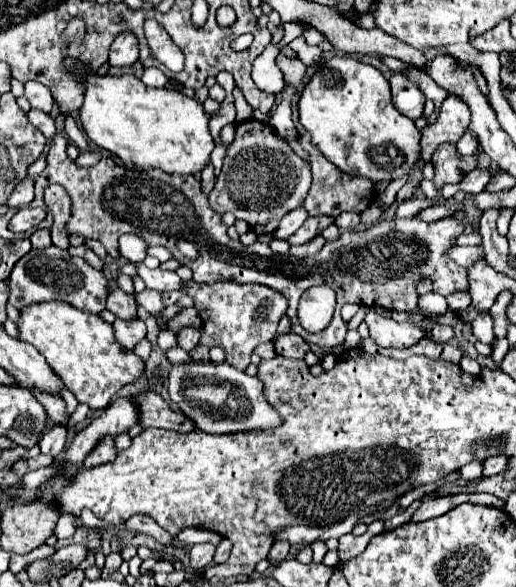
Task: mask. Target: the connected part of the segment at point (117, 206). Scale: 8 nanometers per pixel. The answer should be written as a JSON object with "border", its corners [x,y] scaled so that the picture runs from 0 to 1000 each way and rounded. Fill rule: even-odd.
{"border":[[[120,227],[109,230],[97,245],[97,254],[89,264],[91,283],[81,291],[81,298],[70,302],[70,339],[58,346],[62,353],[85,353],[83,329],[91,315],[112,312],[128,319],[130,329],[138,337],[138,371],[130,380],[130,392],[138,399],[167,400],[174,407],[190,407],[194,414],[202,414],[205,428],[213,431],[213,438],[229,441],[233,428],[229,428],[229,404],[240,397],[256,397],[267,400],[287,414],[298,417],[318,417],[333,428],[337,441],[345,441],[353,451],[364,451],[376,462],[376,479],[391,479],[391,482],[419,482],[419,479],[438,479],[438,475],[453,475],[461,482],[508,482],[519,486],[535,496],[543,496],[554,509],[558,509],[558,540],[566,550],[566,564],[578,567],[593,584],[609,584],[616,591],[651,591],[659,584],[667,584],[667,571],[671,571],[671,557],[663,557],[663,543],[659,543],[659,526],[667,516],[694,516],[694,520],[709,520],[709,523],[744,523],[744,526],[760,526],[760,530],[802,530],[810,523],[810,496],[806,496],[806,479],[814,475],[837,475],[837,496],[853,499],[860,506],[884,499],[884,496],[907,496],[907,458],[884,451],[876,441],[864,438],[864,428],[876,424],[884,417],[884,407],[899,397],[899,380],[895,373],[884,370],[868,370],[857,376],[837,376],[826,380],[818,373],[802,370],[787,370],[787,373],[748,373],[736,376],[705,394],[667,394],[659,397],[659,404],[651,411],[632,411],[624,428],[612,431],[609,438],[570,438],[570,434],[539,434],[531,431],[519,417],[512,414],[492,414],[492,417],[469,417],[457,414],[453,407],[442,404],[438,397],[438,383],[430,380],[430,366],[411,359],[403,349],[403,332],[391,329],[391,312],[384,305],[376,305],[372,298],[329,298],[318,295],[310,288],[244,288],[240,281],[225,281],[213,267],[202,267],[190,281],[182,284],[151,284],[132,264],[128,264],[128,250],[136,247],[132,233]],[[337,407],[364,407],[376,411],[388,424],[384,441],[360,441],[345,421]],[[605,486],[636,486],[655,499],[655,520],[647,530],[647,543],[636,554],[636,560],[628,560],[624,567],[601,571],[593,567],[578,543],[570,543],[574,537],[574,523],[581,513],[581,503],[605,489]]]}

